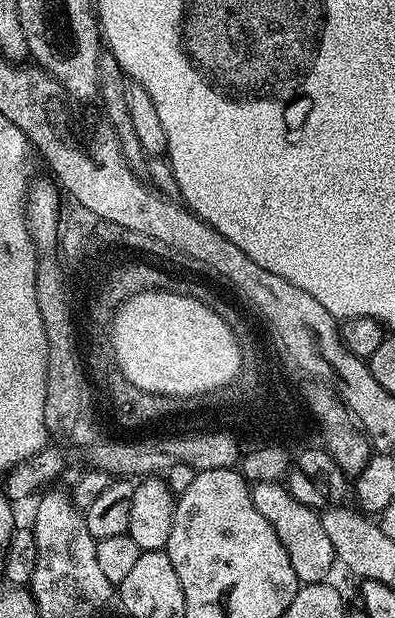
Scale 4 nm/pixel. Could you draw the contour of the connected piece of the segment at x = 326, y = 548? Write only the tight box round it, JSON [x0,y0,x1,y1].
[249,481,335,585]

